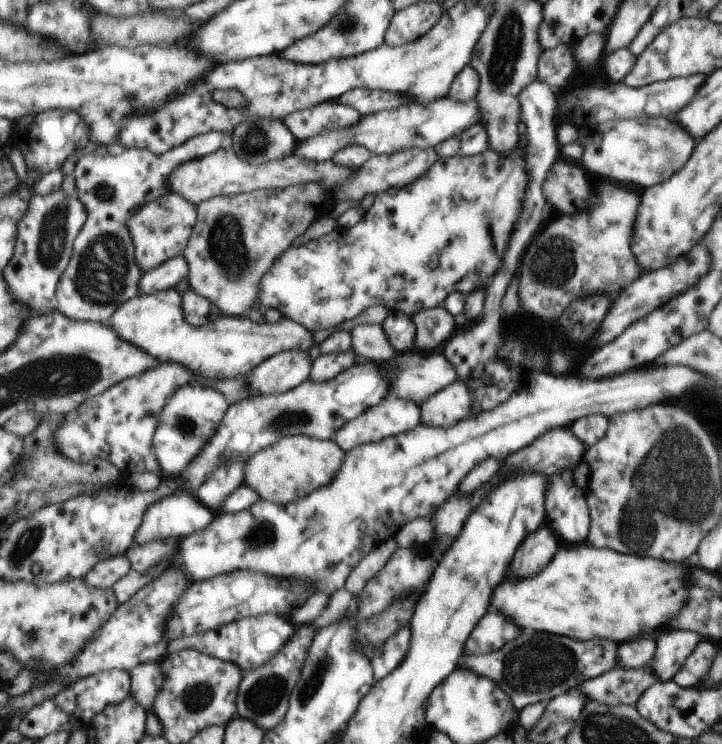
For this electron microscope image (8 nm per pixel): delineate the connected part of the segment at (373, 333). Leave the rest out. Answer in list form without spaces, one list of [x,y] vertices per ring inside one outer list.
[[[360,324],[343,340],[352,347],[358,359],[364,358],[372,363],[388,363],[398,354],[381,325]]]

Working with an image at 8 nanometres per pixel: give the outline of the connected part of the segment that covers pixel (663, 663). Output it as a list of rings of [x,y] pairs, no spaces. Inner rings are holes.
[[[668,629],[655,637],[655,656],[650,662],[660,682],[671,681],[704,637],[685,629]]]

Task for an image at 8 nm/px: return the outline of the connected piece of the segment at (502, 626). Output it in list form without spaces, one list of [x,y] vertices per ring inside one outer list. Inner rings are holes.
[[[490,610],[488,618],[476,626],[476,632],[472,638],[468,638],[468,655],[475,656],[480,654],[489,654],[496,650],[503,649],[508,642],[520,635],[520,628],[504,616],[498,614],[496,610]]]

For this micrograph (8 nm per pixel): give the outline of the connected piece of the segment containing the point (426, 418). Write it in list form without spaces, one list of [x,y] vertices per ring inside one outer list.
[[[457,381],[420,404],[421,424],[441,428],[456,425],[471,416],[474,405],[474,391]]]

